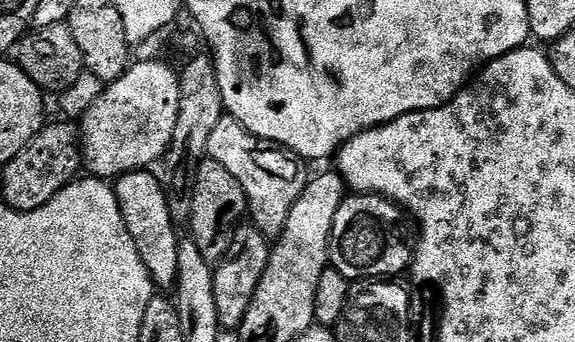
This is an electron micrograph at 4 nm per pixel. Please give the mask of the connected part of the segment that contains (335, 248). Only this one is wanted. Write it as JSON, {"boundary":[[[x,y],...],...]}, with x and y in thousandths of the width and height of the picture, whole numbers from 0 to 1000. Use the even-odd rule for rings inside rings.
{"boundary":[[[619,564],[600,573],[597,594],[588,605],[588,629],[581,629],[581,664],[574,675],[570,713],[570,760],[576,784],[586,787],[607,825],[637,822],[642,816],[689,816],[711,795],[720,749],[720,693],[708,681],[689,649],[682,620],[692,611],[690,591],[677,588],[673,576],[657,564]]]}

